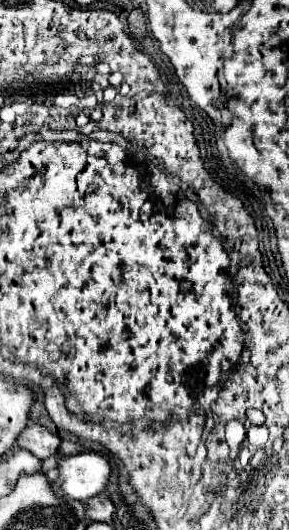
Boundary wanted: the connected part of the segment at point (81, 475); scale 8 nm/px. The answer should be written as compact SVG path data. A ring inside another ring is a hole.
M81 453L61 459L59 473L59 481L55 483L59 495L67 501L87 501L105 489L111 477L111 465L97 453Z

